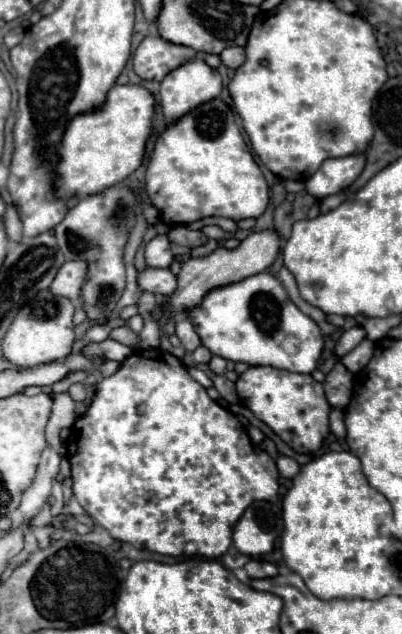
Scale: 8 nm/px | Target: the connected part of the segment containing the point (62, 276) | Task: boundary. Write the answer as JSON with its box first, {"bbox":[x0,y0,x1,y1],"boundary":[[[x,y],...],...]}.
{"bbox":[50,262,84,300],"boundary":[[[64,262],[50,286],[50,294],[76,300],[80,296],[80,284],[84,282],[84,264]]]}

